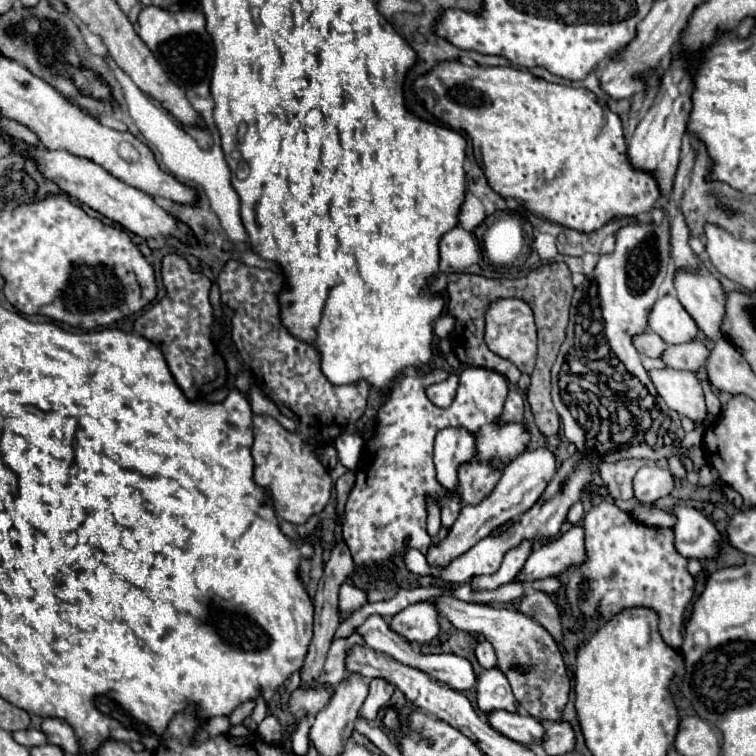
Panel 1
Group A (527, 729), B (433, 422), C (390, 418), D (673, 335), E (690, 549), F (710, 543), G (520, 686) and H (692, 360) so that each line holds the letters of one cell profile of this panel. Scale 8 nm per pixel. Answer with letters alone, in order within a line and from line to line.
A
B C
D
E F
G
H

